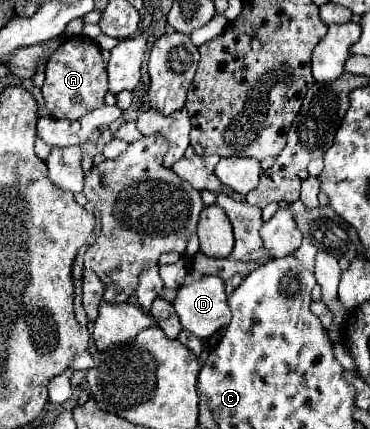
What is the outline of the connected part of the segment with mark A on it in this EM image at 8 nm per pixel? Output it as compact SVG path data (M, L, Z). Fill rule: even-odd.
M84 34L66 38L46 64L46 82L42 86L42 94L50 116L78 120L80 116L104 106L106 92L108 92L106 62L102 58L98 44Z

